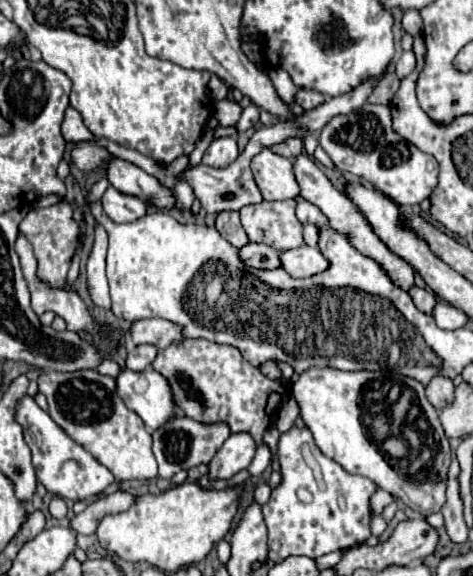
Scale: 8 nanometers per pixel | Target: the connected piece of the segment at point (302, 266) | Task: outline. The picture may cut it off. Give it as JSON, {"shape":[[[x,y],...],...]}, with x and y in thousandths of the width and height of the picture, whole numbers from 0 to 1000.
{"shape":[[[653,425],[598,436],[594,457],[615,481],[658,481],[691,467],[691,450],[683,446],[683,439],[670,429],[653,429]]]}

